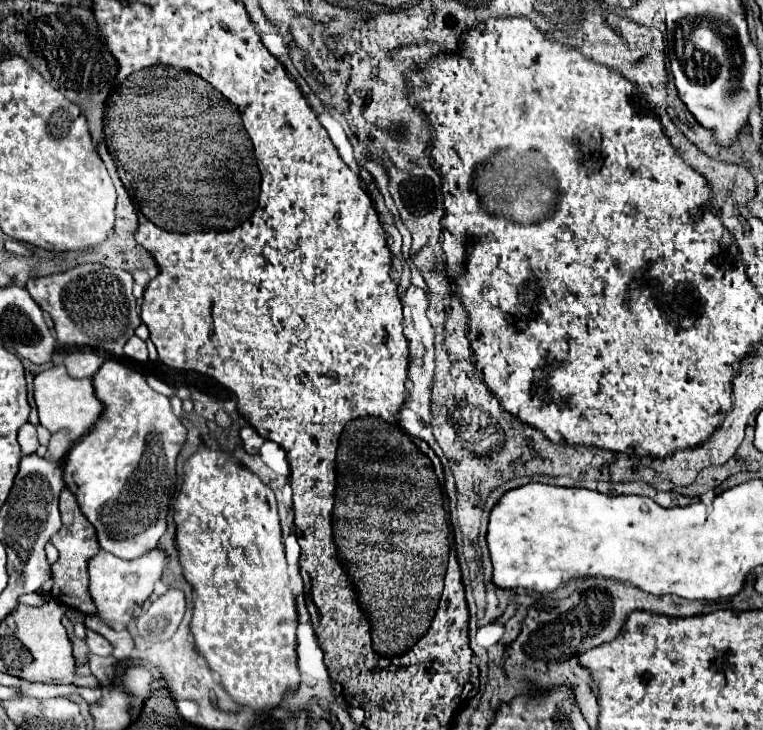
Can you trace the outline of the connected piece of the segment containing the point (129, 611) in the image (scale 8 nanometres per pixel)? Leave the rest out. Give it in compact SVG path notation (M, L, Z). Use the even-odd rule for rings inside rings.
M160 547L134 561L120 559L106 551L100 551L98 555L94 555L88 563L88 573L90 573L90 595L96 605L96 615L110 629L116 629L116 631L124 629L130 621L134 621L140 615L140 599L150 597L156 581L162 575L164 563L166 563L166 555Z

